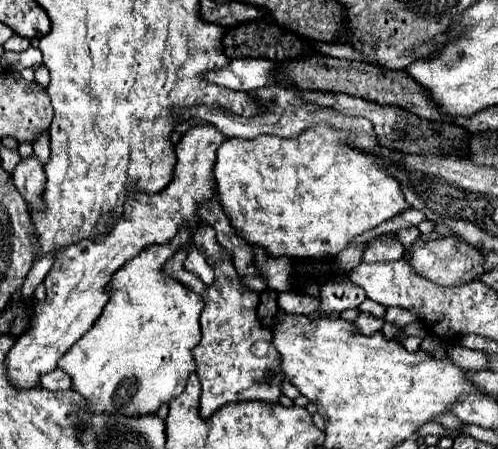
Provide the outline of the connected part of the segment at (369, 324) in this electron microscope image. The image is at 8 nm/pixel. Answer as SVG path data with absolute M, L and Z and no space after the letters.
M362 312L362 314L358 314L358 318L356 318L352 324L354 324L354 328L356 328L358 334L368 336L368 334L378 332L378 330L382 328L384 320L378 320L378 318L374 318L372 314L364 314L364 312Z

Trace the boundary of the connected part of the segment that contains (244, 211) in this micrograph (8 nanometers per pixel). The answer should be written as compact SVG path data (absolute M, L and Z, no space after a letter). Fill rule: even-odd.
M326 124L308 128L294 140L276 136L258 136L254 140L228 138L218 148L214 178L224 212L236 232L246 242L262 246L272 258L334 258L356 236L410 208L400 192L400 184L388 176L382 160L338 142L336 132Z

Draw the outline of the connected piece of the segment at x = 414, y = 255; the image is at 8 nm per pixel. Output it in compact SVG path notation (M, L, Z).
M438 238L438 240L416 240L410 248L410 252L406 252L406 260L412 268L412 272L432 280L434 284L440 286L460 286L466 284L470 280L480 278L482 274L482 254L478 250L474 250L472 246L468 246L466 242L458 240L458 238Z

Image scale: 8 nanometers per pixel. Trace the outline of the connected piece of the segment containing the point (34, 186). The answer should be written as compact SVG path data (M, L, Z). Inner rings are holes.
M36 156L20 160L16 170L12 172L14 186L16 190L24 196L26 204L30 210L44 210L44 184L46 184L46 174L42 164L38 162Z

